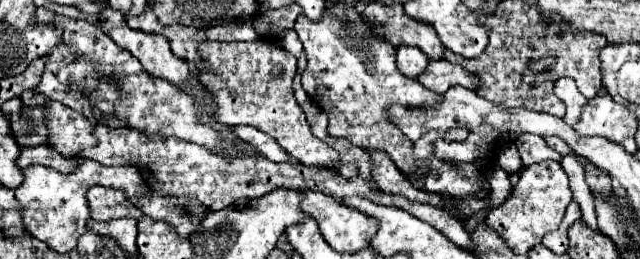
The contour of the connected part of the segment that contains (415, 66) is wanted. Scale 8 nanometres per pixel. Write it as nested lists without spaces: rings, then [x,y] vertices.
[[[405,45],[397,49],[397,67],[405,77],[417,79],[427,69],[427,65],[429,65],[429,57],[425,57],[421,49],[405,47]]]

